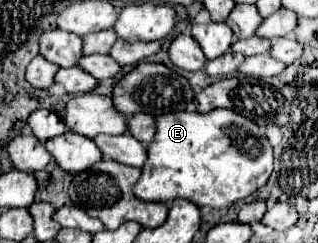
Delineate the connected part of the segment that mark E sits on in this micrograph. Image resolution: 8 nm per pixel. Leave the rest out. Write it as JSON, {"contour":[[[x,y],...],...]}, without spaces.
{"contour":[[[214,108],[214,110],[206,112],[206,114],[202,114],[202,112],[166,112],[166,114],[156,116],[156,134],[154,134],[152,142],[146,146],[146,152],[148,152],[148,158],[146,158],[146,162],[144,162],[144,166],[142,166],[142,176],[138,178],[138,182],[136,182],[136,186],[134,186],[136,198],[146,200],[146,202],[172,202],[172,200],[176,200],[176,198],[186,198],[186,200],[190,200],[192,204],[200,206],[200,208],[202,208],[202,206],[228,208],[228,206],[232,206],[234,202],[238,202],[238,200],[242,200],[242,198],[254,194],[258,188],[262,188],[262,186],[268,182],[270,174],[272,174],[272,148],[270,148],[266,136],[262,134],[262,130],[260,130],[252,120],[248,120],[248,118],[244,118],[242,114],[238,114],[238,112],[234,112],[234,110],[228,110],[228,108]]]}

